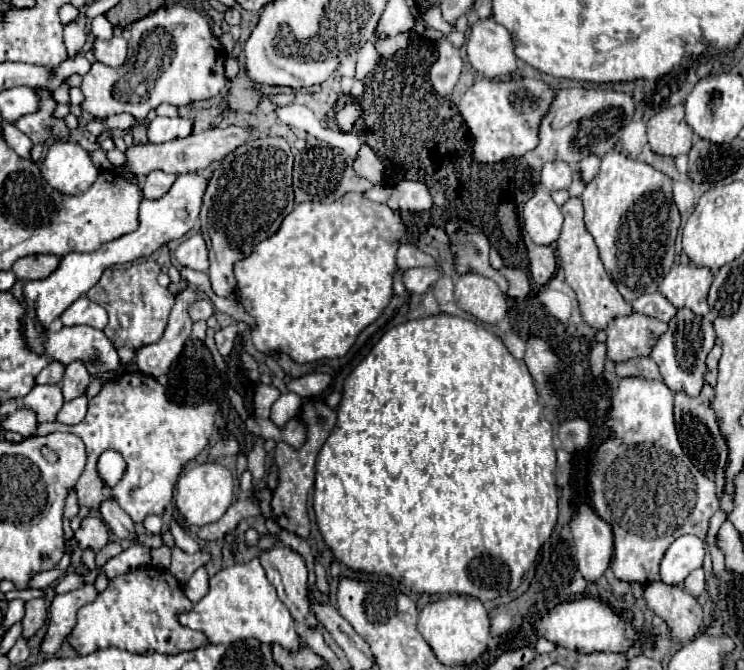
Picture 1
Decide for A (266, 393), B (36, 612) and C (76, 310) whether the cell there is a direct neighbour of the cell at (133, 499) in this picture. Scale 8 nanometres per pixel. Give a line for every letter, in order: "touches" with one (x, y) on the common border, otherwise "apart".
A: apart
B: apart
C: apart

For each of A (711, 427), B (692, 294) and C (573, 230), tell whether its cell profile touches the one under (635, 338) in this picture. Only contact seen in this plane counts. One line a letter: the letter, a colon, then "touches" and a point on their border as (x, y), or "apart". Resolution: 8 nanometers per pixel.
A: apart
B: apart
C: touches (617, 317)

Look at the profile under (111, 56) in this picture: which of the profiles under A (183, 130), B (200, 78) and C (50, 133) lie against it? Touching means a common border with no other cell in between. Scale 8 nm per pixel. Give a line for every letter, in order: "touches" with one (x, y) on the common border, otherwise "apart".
A: apart
B: touches (125, 59)
C: apart

